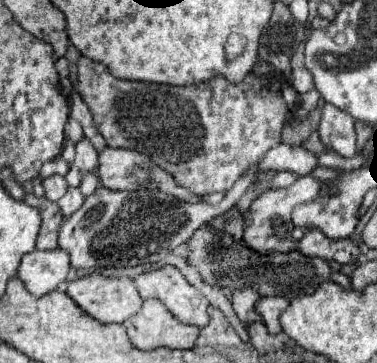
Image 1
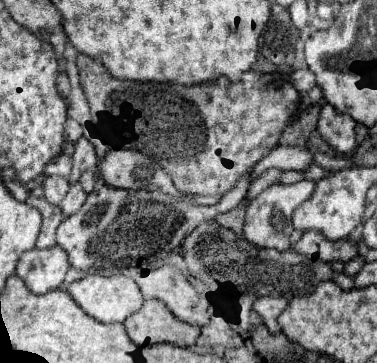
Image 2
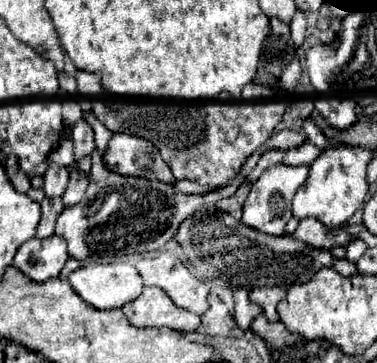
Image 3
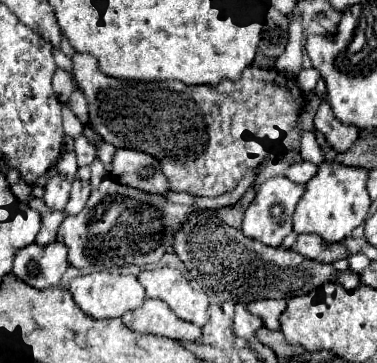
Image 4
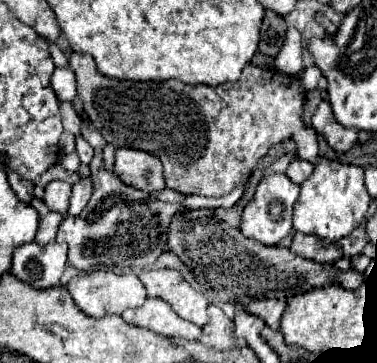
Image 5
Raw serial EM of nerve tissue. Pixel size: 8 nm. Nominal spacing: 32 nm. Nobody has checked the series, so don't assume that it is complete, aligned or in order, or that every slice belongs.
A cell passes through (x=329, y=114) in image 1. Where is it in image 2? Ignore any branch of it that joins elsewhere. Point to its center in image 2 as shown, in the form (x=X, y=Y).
(x=338, y=130)

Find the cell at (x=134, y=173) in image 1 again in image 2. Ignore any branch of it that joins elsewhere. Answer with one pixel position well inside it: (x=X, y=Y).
(x=132, y=170)

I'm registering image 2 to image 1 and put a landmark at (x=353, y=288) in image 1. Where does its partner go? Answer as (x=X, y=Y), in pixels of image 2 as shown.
(x=353, y=288)

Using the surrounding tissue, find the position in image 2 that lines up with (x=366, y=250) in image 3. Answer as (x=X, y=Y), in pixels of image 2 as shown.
(x=367, y=263)

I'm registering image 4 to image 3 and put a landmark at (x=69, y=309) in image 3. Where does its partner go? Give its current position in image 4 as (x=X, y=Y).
(x=70, y=320)

